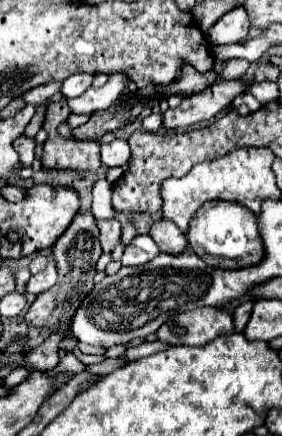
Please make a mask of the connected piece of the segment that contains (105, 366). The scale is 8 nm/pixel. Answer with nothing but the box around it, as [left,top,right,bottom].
[84,358,122,374]

